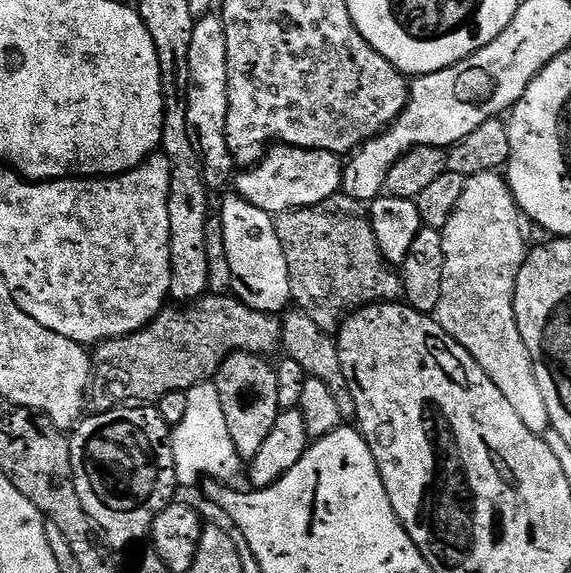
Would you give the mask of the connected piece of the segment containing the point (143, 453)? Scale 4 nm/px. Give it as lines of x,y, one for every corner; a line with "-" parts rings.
124,405
114,411
100,411
86,416
70,436
71,468
75,474
77,497
89,513
98,534
112,552
120,553
138,539
146,540
153,521
176,498
175,458
171,444
172,428
167,427
160,408
155,405

